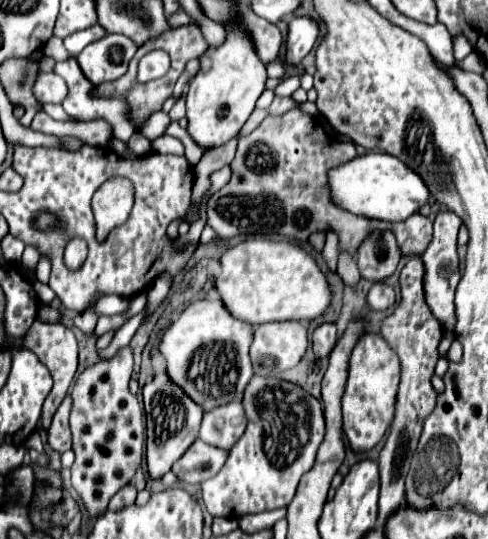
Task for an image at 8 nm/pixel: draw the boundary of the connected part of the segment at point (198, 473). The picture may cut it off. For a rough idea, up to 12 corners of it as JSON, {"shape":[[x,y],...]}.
{"shape":[[195,441],[171,471],[201,483],[225,463],[227,451]]}

